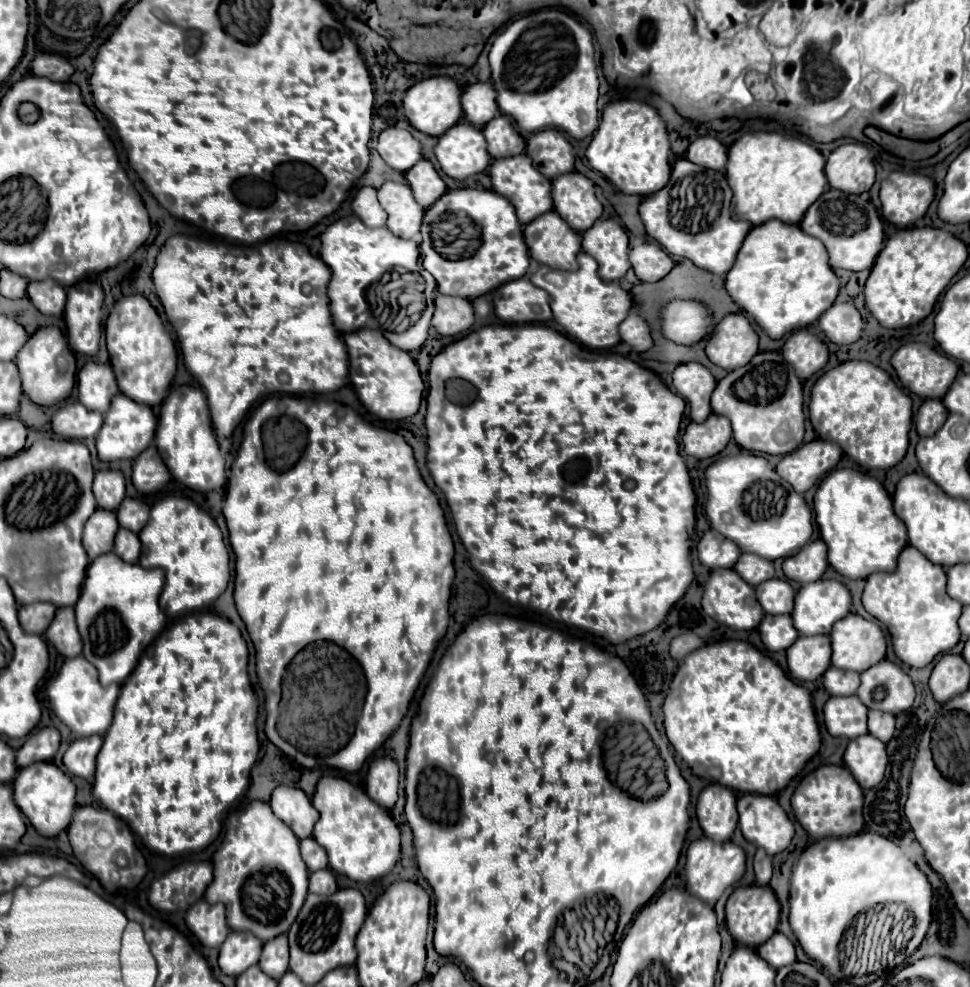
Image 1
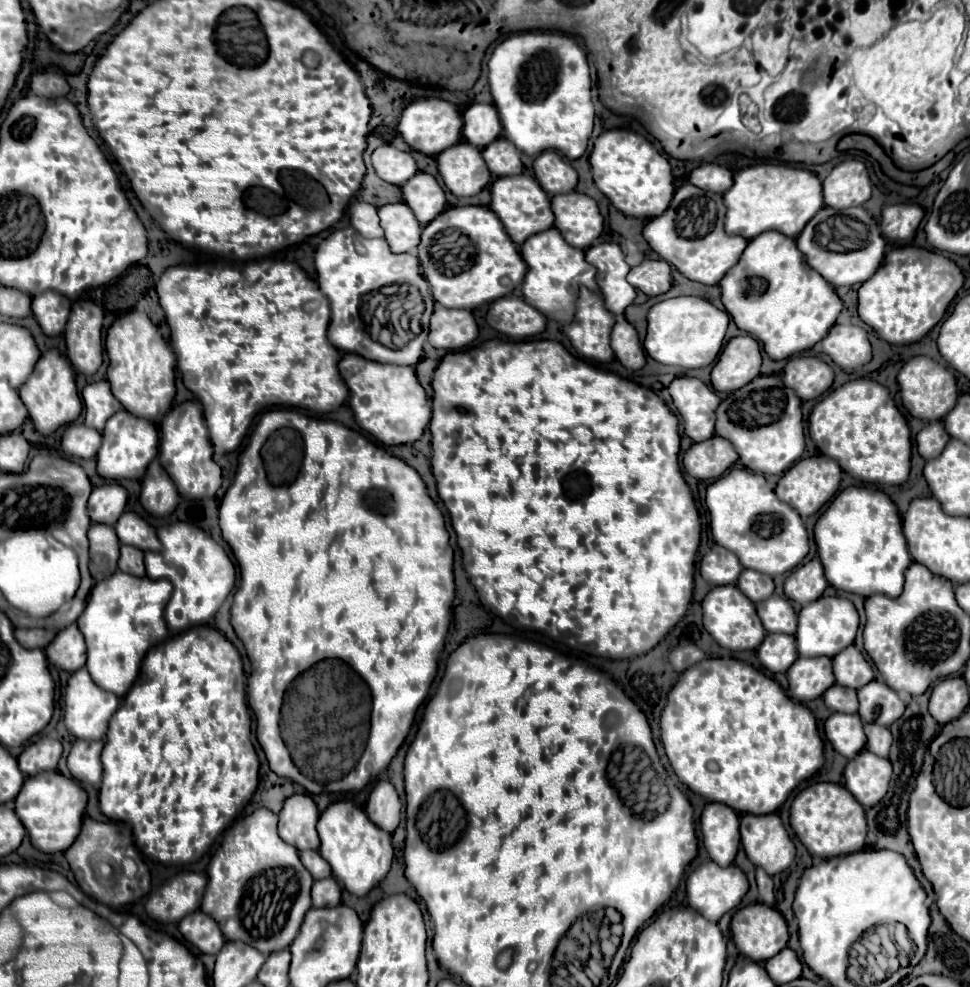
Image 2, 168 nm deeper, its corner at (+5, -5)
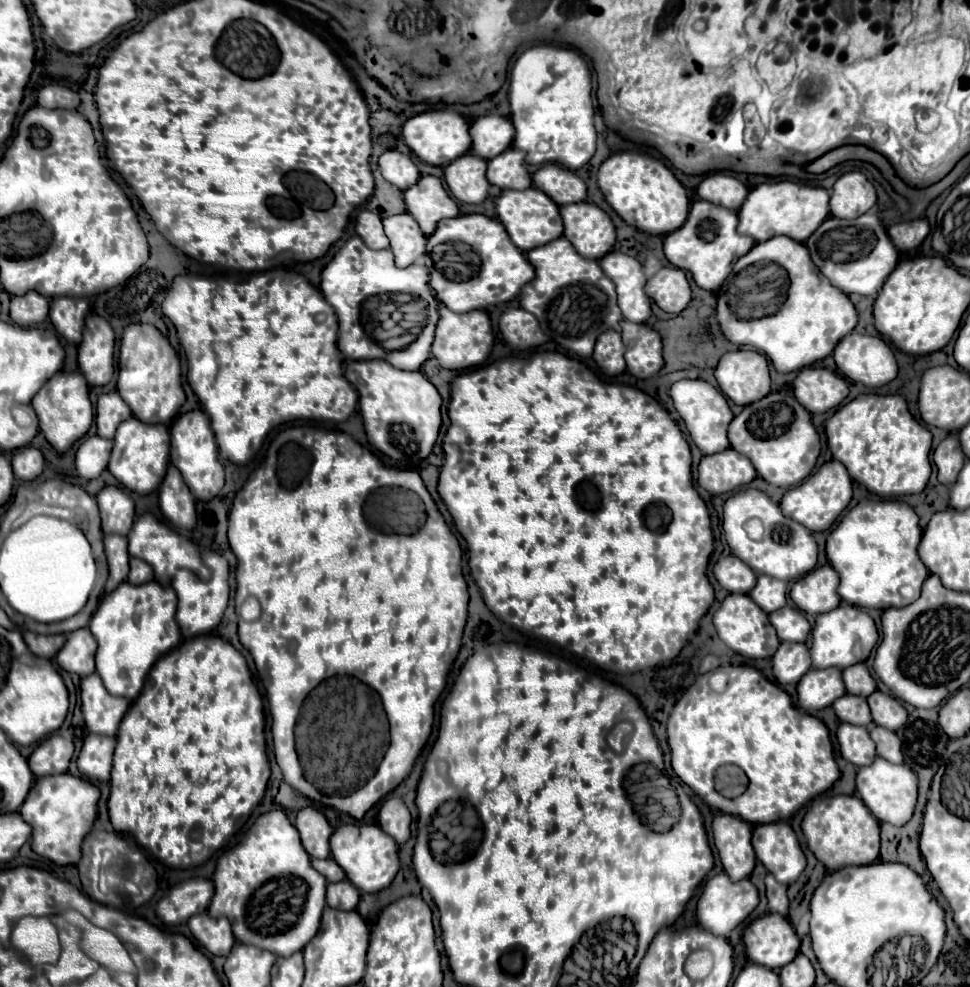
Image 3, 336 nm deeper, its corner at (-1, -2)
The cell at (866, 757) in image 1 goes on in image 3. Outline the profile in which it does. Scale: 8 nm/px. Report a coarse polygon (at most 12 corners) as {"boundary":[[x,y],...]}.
{"boundary":[[877,757],[857,771],[857,795],[877,821],[907,825],[919,779]]}

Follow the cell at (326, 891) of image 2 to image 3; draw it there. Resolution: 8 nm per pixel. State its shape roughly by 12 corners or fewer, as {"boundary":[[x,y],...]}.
{"boundary":[[349,881],[327,885],[327,905],[353,911],[359,891]]}

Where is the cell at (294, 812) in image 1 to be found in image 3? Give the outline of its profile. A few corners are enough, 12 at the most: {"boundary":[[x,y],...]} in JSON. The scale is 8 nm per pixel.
{"boundary":[[313,807],[297,813],[303,847],[311,859],[329,857],[333,829]]}

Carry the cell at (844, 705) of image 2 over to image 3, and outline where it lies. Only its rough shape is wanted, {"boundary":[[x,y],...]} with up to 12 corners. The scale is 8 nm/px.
{"boundary":[[839,697],[833,709],[841,723],[871,725],[867,699]]}

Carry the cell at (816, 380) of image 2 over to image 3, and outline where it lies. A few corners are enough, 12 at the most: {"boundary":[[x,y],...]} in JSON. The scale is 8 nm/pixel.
{"boundary":[[805,367],[793,381],[809,413],[827,413],[849,395],[843,377]]}

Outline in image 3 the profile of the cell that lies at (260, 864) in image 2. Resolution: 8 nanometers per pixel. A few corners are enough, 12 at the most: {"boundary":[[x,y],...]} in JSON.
{"boundary":[[281,809],[221,855],[209,915],[289,957],[327,879]]}

